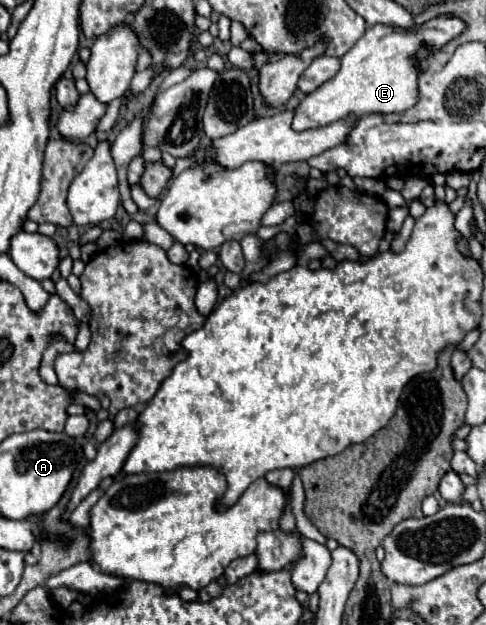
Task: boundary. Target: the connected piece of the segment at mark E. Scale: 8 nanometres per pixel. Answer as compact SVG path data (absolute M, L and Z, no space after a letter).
M434 18L422 26L416 26L414 30L370 26L356 42L356 46L352 46L346 56L340 58L340 70L336 76L300 100L300 104L294 108L292 128L296 132L304 132L344 118L362 118L368 114L400 114L412 108L418 100L416 52L420 50L420 44L426 42L430 50L442 48L464 28L466 24L460 18Z

